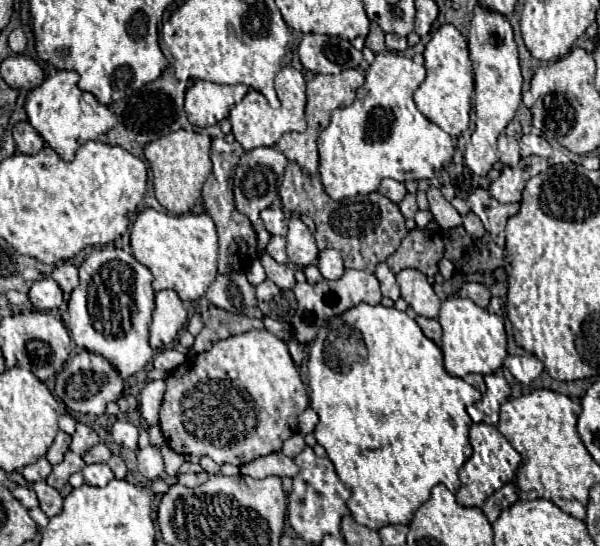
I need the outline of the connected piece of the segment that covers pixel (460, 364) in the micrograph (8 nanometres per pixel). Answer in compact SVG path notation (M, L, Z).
M449 296L441 304L439 324L443 326L441 350L445 356L445 370L451 376L463 378L469 372L491 374L503 366L503 360L507 356L507 336L505 336L505 324L501 316L491 314L485 308L479 308L469 298Z

